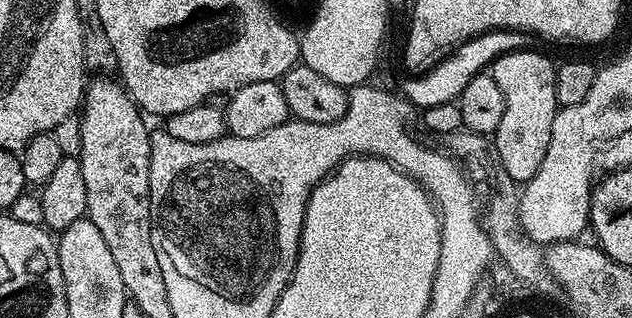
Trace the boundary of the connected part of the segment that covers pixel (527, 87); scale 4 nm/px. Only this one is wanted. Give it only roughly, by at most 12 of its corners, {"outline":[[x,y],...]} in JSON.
{"outline":[[537,49],[491,64],[503,93],[491,135],[519,185],[539,173],[559,110]]}

